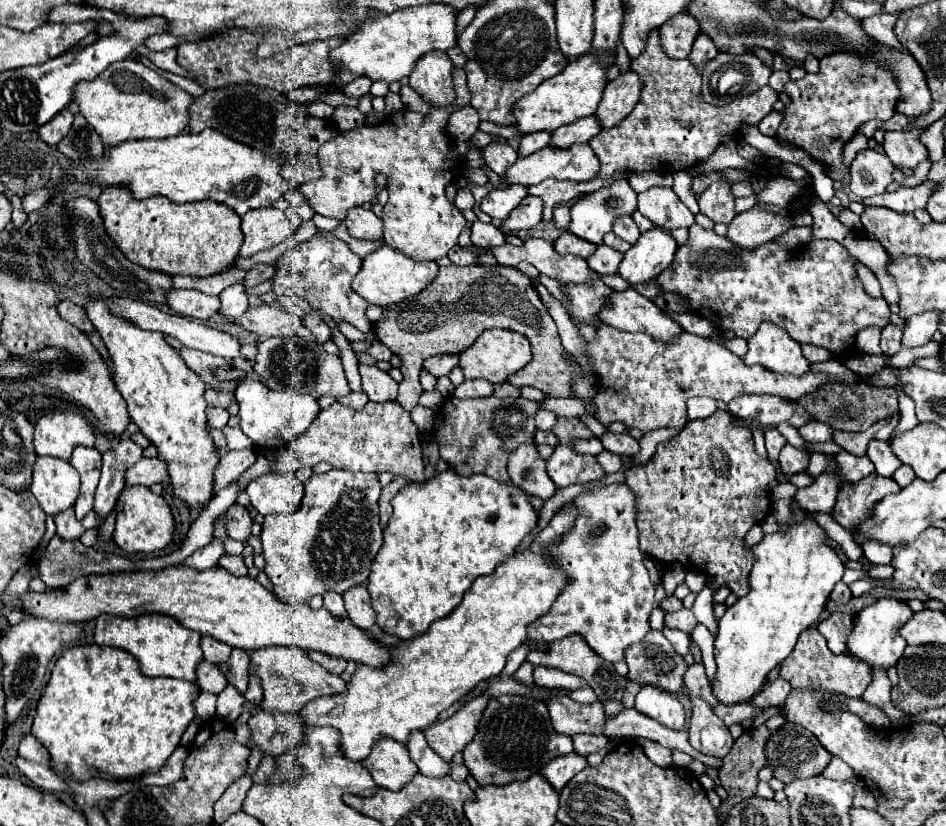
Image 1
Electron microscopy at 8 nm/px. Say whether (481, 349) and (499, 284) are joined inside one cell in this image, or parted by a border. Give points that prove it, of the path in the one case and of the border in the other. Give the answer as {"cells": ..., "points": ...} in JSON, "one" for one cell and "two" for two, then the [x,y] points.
{"cells":"two","points":[[460,355],[486,330],[506,329],[523,334],[528,339],[528,342],[530,342],[532,359],[524,368],[511,375],[506,381]]}

